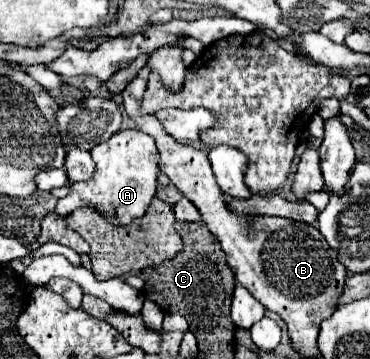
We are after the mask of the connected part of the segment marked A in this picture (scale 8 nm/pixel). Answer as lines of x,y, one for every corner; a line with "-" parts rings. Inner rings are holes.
121,130
107,142
97,144
91,150
91,156
97,164
95,174
87,182
73,182
69,186
69,194
65,198
59,198
55,212
67,216
75,208
93,206
113,224
129,224
131,220
143,216
157,188
159,152
155,140
139,130

